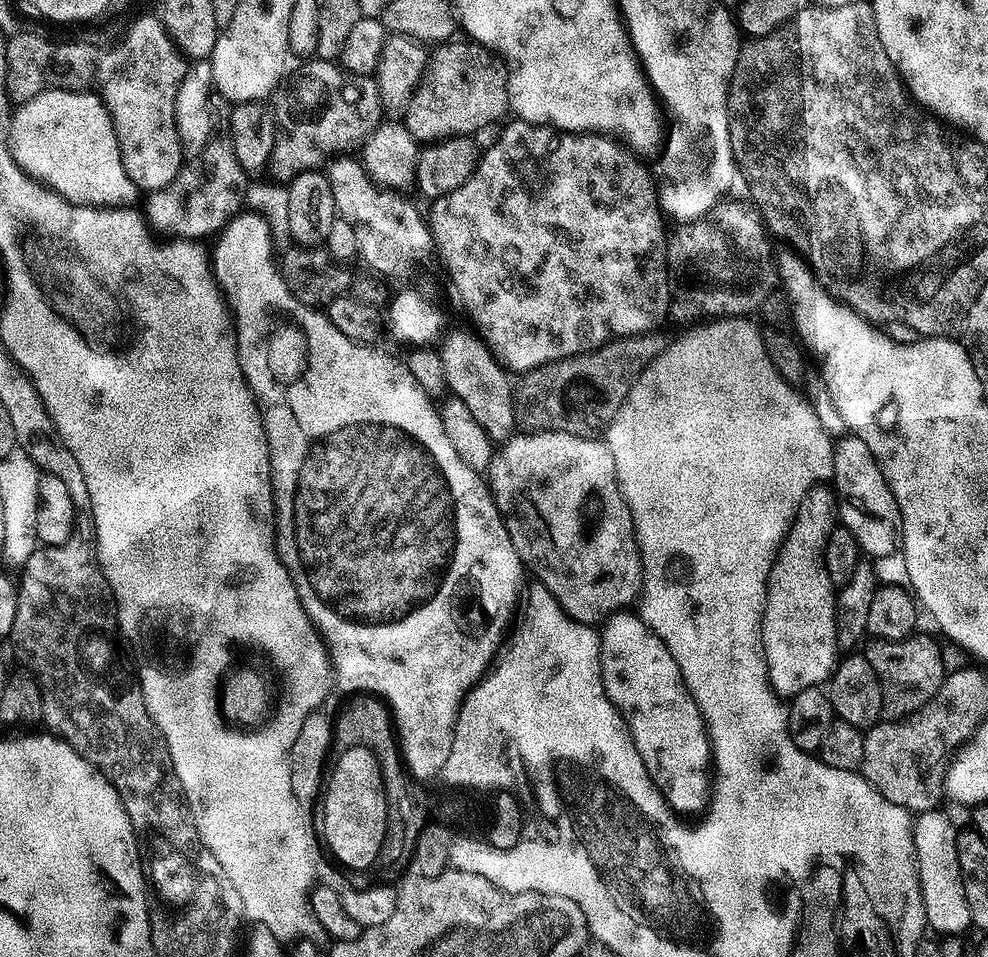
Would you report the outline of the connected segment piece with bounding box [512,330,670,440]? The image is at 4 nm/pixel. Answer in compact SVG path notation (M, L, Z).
M653 330L642 336L613 338L601 348L546 362L523 373L512 393L517 425L529 432L565 432L591 440L603 437L640 373L668 347L669 337L662 333Z

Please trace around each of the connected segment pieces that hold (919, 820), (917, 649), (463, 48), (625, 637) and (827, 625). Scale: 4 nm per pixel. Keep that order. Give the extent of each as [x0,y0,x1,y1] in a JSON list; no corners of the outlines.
[[912,808,971,935],[862,634,946,720],[402,39,509,142],[598,610,712,812],[760,487,838,698]]

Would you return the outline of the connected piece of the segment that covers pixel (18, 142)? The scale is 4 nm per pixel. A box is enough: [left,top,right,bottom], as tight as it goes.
[8,87,138,208]

